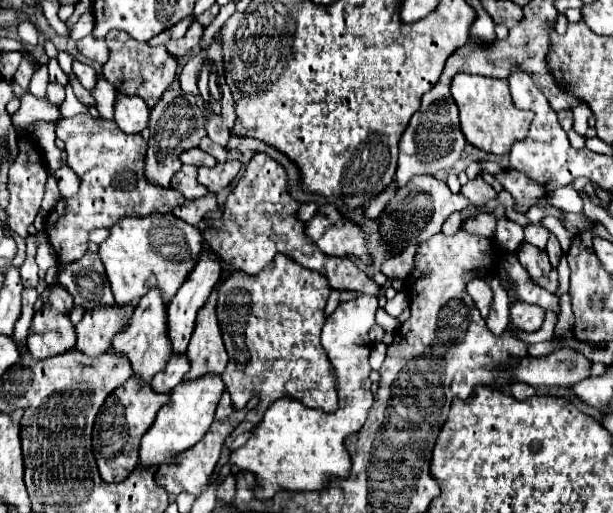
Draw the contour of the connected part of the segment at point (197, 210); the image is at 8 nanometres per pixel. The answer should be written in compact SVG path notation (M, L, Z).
M207 193L201 199L185 201L181 207L177 207L173 211L173 215L179 217L179 219L183 219L183 221L187 221L187 223L191 223L191 225L197 225L203 219L203 215L209 213L209 211L215 211L215 207L217 207L215 195L213 193Z

